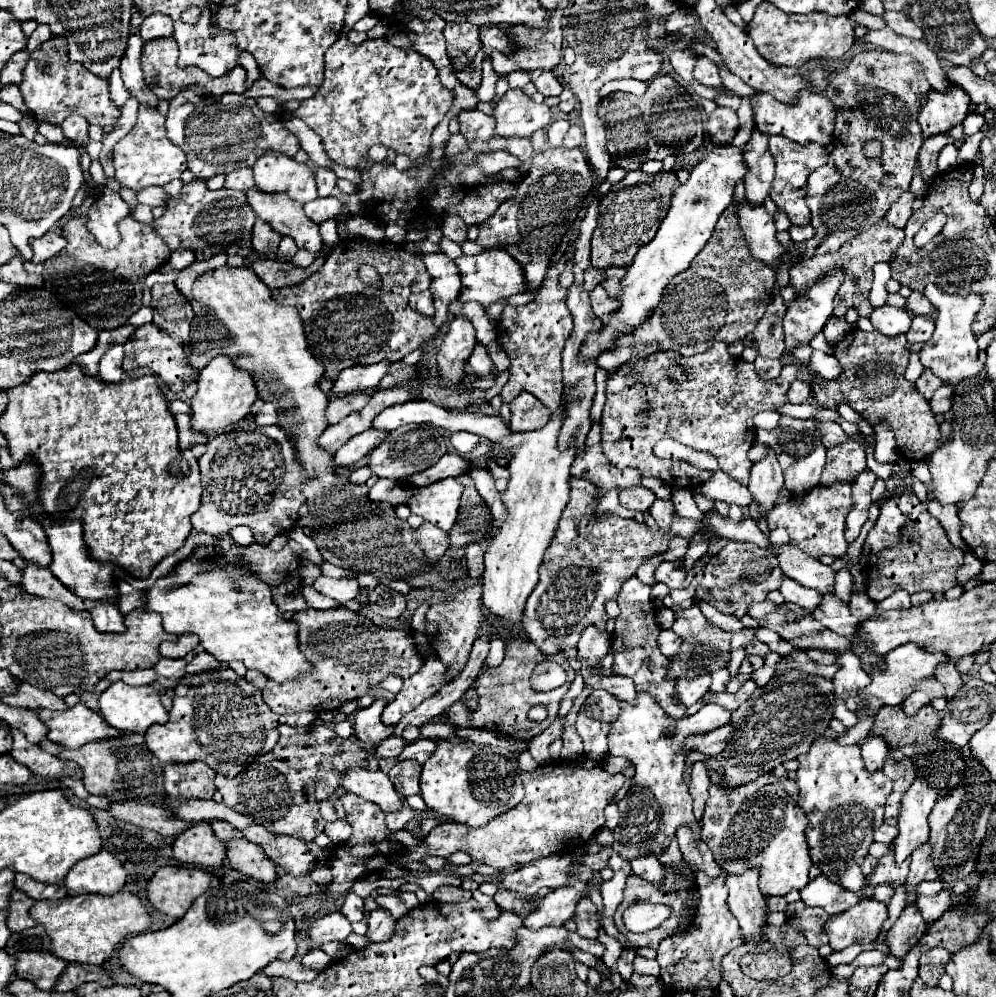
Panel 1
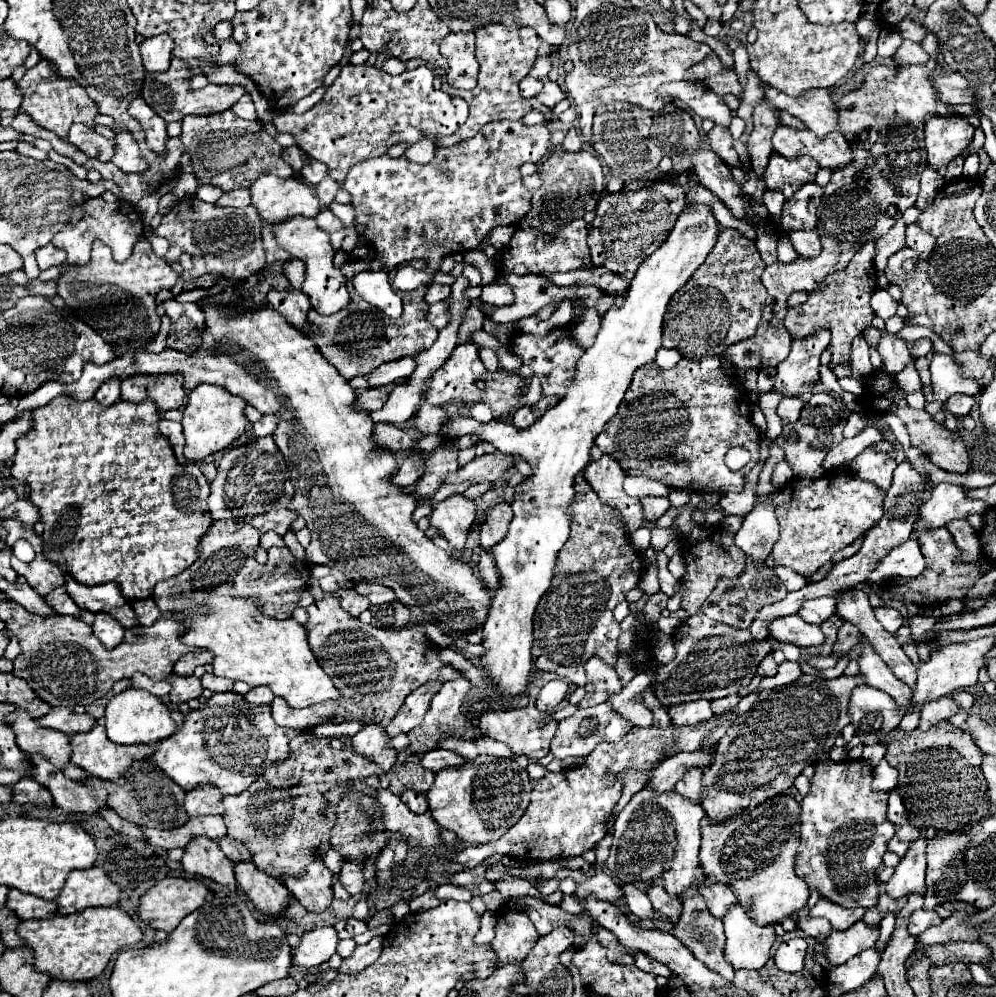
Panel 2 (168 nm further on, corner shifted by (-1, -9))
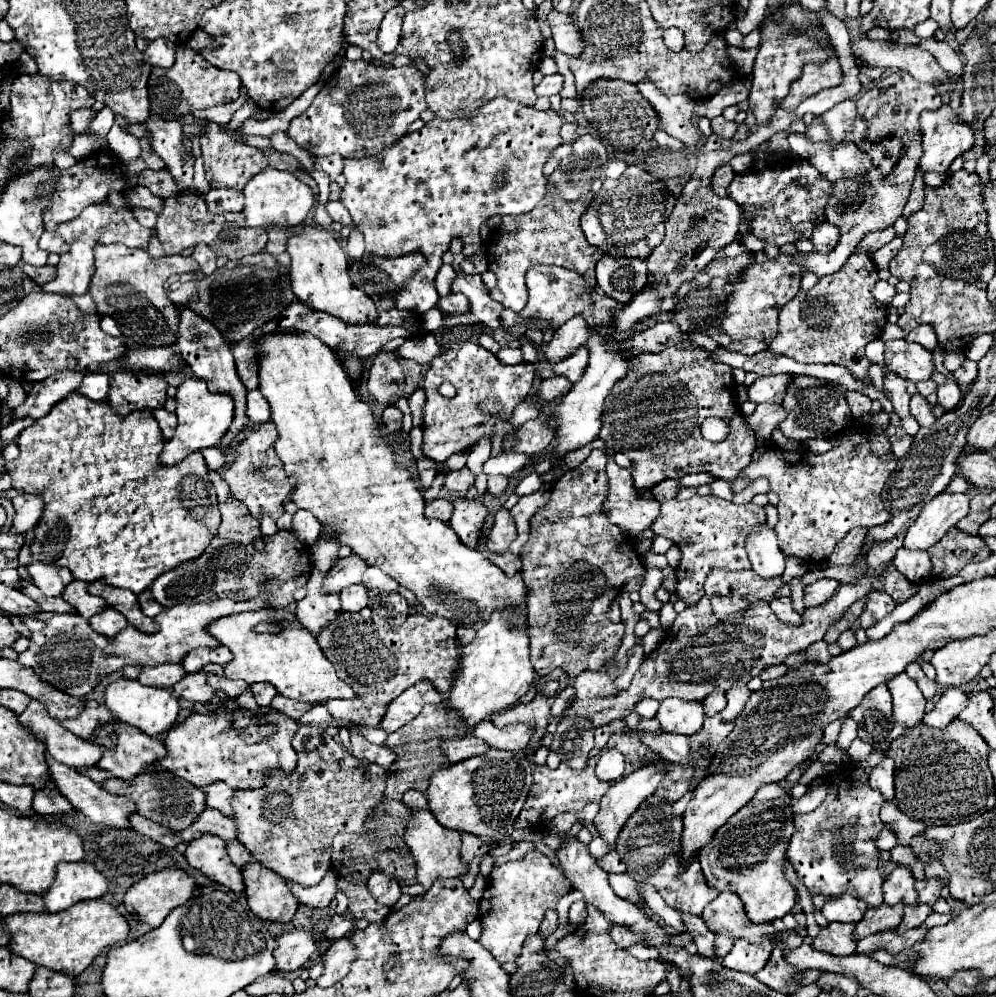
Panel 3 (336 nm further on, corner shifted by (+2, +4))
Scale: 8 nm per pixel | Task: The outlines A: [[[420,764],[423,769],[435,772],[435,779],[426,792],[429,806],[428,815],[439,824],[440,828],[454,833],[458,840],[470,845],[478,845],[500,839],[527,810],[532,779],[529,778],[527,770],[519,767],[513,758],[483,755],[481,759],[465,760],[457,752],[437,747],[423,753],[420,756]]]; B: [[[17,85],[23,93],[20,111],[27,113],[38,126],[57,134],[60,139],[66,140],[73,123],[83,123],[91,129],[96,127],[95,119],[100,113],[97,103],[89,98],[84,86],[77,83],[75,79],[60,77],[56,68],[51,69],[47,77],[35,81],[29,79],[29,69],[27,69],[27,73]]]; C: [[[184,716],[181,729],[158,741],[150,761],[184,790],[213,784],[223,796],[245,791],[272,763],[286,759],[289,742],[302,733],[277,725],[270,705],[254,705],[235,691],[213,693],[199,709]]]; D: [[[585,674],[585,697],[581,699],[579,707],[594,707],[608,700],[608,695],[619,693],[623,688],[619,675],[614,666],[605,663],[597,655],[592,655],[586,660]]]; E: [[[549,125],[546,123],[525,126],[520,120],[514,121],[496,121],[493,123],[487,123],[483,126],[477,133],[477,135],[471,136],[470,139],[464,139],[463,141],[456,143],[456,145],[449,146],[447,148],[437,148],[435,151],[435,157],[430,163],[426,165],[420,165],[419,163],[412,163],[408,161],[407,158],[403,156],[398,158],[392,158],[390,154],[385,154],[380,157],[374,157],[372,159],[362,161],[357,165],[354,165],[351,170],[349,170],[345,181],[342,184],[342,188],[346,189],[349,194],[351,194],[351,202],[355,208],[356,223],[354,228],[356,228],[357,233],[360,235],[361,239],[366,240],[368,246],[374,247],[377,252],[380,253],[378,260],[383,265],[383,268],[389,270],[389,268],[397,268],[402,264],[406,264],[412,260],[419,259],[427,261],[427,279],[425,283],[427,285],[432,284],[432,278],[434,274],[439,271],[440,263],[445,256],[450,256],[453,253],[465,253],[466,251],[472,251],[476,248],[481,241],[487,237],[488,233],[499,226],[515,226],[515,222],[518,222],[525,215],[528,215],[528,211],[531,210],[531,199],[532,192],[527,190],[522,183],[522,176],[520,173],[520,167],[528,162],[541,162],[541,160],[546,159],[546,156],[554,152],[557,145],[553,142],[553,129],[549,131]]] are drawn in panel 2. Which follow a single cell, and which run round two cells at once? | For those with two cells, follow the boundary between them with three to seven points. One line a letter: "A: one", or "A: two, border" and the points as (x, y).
A: two, border (466, 760), (457, 765), (445, 766), (435, 772)
B: one
C: one
D: one
E: one

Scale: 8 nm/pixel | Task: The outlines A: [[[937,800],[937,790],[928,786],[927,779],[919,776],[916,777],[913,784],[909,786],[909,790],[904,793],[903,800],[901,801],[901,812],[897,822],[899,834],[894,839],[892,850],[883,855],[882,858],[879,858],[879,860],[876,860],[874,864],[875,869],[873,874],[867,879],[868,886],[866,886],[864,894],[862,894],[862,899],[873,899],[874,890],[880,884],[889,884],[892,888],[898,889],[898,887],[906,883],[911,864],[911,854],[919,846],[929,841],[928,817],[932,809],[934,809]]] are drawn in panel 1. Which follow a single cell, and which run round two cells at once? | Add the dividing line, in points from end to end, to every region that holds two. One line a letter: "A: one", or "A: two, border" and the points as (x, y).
A: two, border (893, 850), (894, 860), (898, 864), (910, 857)

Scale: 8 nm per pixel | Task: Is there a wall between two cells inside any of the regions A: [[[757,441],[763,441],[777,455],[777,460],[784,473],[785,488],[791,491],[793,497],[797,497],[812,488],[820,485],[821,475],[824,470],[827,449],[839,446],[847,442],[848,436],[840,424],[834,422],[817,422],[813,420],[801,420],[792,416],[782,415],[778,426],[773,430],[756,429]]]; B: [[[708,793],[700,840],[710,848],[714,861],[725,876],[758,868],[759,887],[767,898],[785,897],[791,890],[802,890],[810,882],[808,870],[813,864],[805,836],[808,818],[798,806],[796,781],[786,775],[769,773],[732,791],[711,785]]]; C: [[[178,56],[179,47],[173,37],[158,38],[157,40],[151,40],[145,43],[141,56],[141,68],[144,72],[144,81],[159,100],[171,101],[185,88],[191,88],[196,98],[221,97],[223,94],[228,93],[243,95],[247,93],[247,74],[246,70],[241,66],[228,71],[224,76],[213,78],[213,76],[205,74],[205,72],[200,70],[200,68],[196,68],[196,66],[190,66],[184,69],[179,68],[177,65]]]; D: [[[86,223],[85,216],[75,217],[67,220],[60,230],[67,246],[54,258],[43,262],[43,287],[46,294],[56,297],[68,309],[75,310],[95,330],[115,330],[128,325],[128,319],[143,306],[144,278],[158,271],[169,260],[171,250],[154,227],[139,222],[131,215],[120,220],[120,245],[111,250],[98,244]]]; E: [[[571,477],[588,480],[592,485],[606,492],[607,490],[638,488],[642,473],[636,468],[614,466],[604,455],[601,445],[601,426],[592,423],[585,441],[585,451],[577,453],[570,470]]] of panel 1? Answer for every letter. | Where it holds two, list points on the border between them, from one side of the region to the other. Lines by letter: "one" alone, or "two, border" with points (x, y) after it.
A: two, border (818, 422), (816, 428), (820, 435), (820, 441), (826, 449)
B: one
C: one
D: one
E: one

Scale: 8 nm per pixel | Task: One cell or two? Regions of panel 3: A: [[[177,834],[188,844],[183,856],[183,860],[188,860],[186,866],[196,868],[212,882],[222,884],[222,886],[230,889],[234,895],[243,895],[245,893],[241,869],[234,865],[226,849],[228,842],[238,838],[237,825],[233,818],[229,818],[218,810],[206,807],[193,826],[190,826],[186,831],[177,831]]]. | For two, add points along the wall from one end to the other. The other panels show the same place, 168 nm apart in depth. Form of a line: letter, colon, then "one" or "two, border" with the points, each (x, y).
A: two, border (227, 842), (213, 833), (204, 833), (188, 844)

